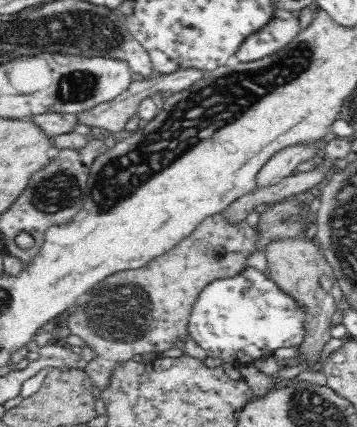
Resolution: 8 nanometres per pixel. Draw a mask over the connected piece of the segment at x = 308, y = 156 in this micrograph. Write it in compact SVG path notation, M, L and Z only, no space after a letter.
M314 141L312 144L295 144L279 150L256 176L257 188L274 186L282 178L297 172L296 167L302 162L311 161L318 150L324 150L325 141Z

